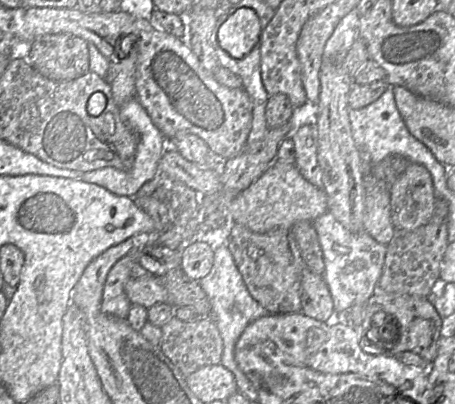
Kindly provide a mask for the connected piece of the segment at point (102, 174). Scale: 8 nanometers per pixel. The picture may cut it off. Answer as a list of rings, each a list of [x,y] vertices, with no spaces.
[[[134,98],[119,107],[120,119],[138,137],[138,144],[130,170],[123,171],[114,167],[103,167],[90,172],[82,173],[81,180],[97,184],[118,196],[135,198],[137,192],[146,182],[158,176],[158,165],[167,146],[167,139],[154,125],[146,110]]]

